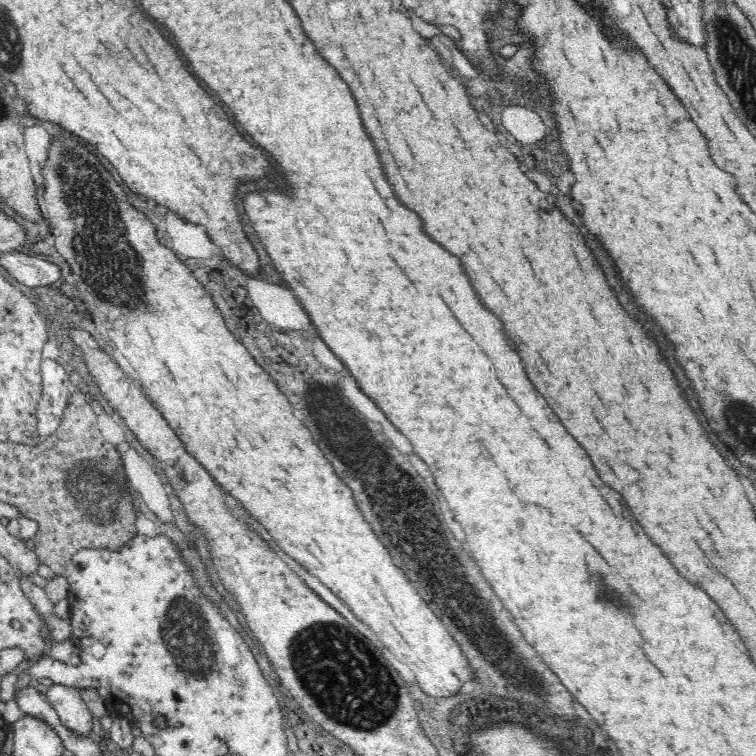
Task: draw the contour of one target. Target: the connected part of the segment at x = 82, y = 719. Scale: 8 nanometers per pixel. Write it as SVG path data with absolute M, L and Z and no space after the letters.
M54 684L48 688L46 696L56 709L62 725L80 735L90 734L93 715L88 710L87 704L80 698L78 689Z

